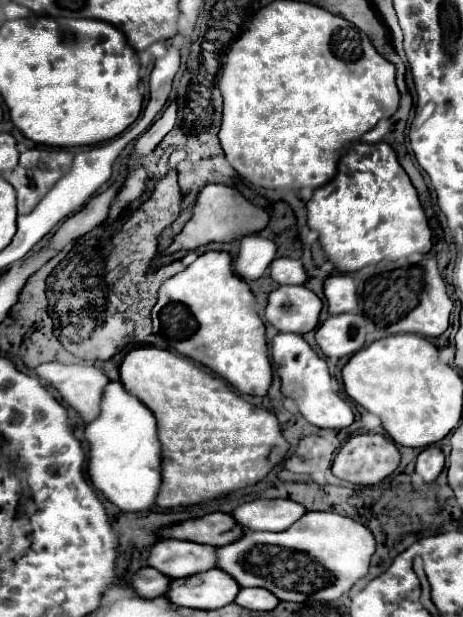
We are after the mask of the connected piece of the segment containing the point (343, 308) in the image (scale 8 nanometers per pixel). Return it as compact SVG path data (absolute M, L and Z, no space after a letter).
M332 275L324 283L324 295L328 301L328 311L348 313L356 307L356 283L350 275Z

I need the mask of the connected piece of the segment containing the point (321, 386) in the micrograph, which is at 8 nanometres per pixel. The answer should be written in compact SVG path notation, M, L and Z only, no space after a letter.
M278 333L272 339L272 361L282 383L280 387L282 395L296 403L298 411L308 423L322 429L344 429L354 421L352 409L346 405L344 399L340 399L334 393L330 385L330 373L326 361L312 351L312 347L302 339L302 335Z

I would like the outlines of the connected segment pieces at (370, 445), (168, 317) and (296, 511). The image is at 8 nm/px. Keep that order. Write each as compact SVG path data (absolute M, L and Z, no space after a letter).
M362 433L350 437L336 453L332 463L332 473L344 481L358 483L358 485L374 485L380 483L384 477L388 477L400 463L400 453L396 443L386 435L374 435L374 433Z
M208 251L162 283L158 303L152 309L154 333L156 319L160 319L160 335L174 351L206 365L240 393L266 395L272 383L272 367L264 337L266 329L254 305L248 283L232 269L232 257L226 251Z
M254 499L232 511L244 531L284 531L298 521L306 509L290 499Z

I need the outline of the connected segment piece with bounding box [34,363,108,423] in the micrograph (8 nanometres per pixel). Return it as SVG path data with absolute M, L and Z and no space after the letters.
M42 363L34 369L34 373L48 383L84 423L90 423L98 415L102 389L108 379L96 367Z

